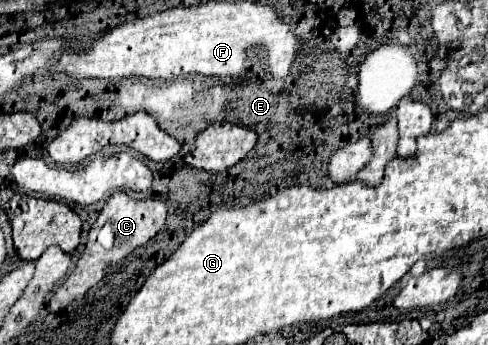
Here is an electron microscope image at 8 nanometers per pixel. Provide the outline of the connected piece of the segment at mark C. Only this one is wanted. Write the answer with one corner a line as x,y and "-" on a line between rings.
125,192
111,194
107,204
103,206
103,210
99,212
95,224
89,230
89,240
85,244
83,256
79,258
77,266
69,272
67,280
59,286
59,290
51,298
51,302
49,302
51,310
57,312
57,310
65,308
69,302
79,300
81,298
79,292
83,294
87,288
95,286
101,280
101,274
105,272
105,268
109,264
119,262
121,258
131,254
133,248
143,246
147,240
151,240
165,226
165,218
167,218
167,204
161,200
153,200
153,198
133,200

